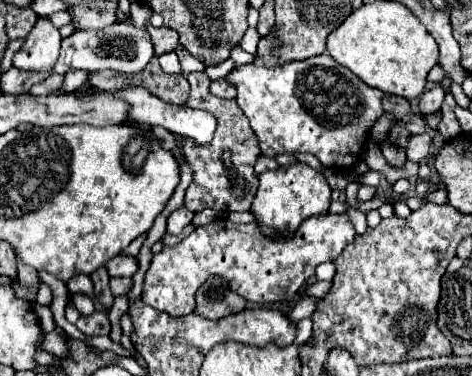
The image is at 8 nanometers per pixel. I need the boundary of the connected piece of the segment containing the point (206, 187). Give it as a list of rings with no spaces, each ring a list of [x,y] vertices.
[[[190,73],[190,97],[186,105],[210,111],[218,119],[218,127],[214,139],[208,145],[198,145],[194,139],[182,137],[184,161],[192,167],[194,177],[190,187],[186,189],[184,207],[198,213],[204,209],[216,211],[248,211],[258,189],[258,177],[254,173],[256,157],[260,155],[258,137],[250,131],[250,123],[246,123],[246,115],[242,115],[238,103],[234,99],[218,99],[210,95],[210,77],[202,73]]]

